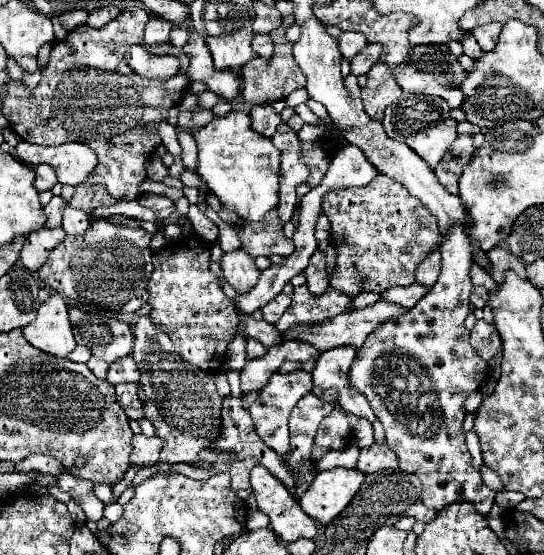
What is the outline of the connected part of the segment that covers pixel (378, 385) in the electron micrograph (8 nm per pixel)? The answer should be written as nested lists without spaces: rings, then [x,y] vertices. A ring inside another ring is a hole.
[[[453,223],[447,229],[439,249],[443,255],[443,271],[437,283],[413,309],[403,313],[403,317],[397,317],[397,321],[385,321],[385,325],[381,325],[377,333],[371,333],[367,337],[365,345],[357,351],[357,357],[349,369],[349,383],[351,389],[359,391],[363,397],[367,397],[367,401],[373,403],[375,415],[385,427],[387,445],[395,451],[399,459],[399,469],[419,477],[423,485],[421,499],[429,509],[441,511],[449,503],[469,501],[475,505],[477,513],[487,515],[495,501],[495,491],[491,491],[481,481],[481,473],[471,467],[471,455],[465,447],[465,431],[461,431],[461,423],[465,417],[463,401],[471,391],[481,389],[483,383],[489,379],[489,365],[471,349],[469,331],[463,327],[463,321],[471,309],[469,291],[473,289],[473,285],[469,283],[469,269],[473,265],[473,247],[461,223]]]

